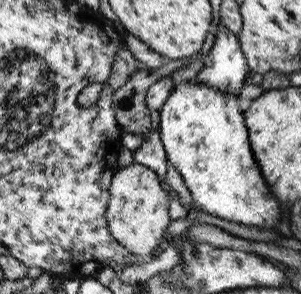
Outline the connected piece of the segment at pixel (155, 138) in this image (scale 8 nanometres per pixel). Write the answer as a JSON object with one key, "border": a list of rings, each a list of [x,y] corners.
{"border":[[[158,128],[151,130],[148,140],[132,151],[134,162],[153,169],[158,174],[160,186],[167,192],[171,187],[166,182],[166,167],[168,167],[168,156],[166,155]]]}

